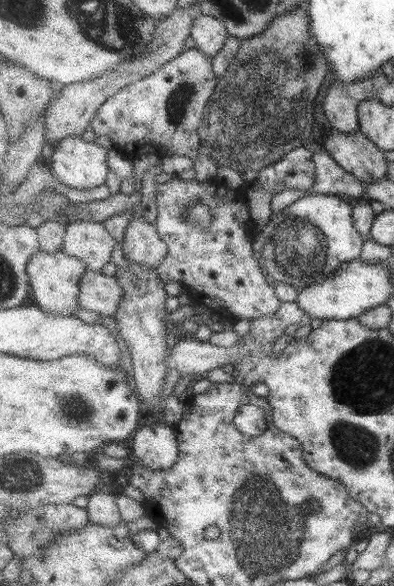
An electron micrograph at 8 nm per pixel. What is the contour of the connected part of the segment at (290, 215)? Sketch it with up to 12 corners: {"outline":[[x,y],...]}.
{"outline":[[306,195],[271,213],[264,269],[300,291],[361,258],[354,203]]}

